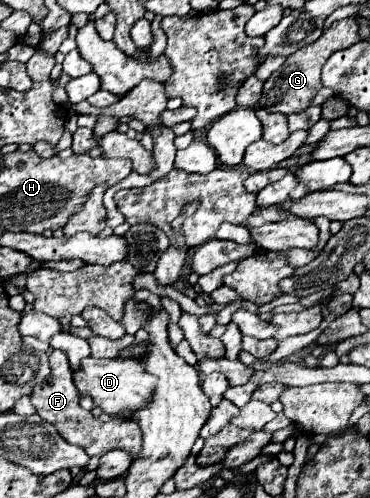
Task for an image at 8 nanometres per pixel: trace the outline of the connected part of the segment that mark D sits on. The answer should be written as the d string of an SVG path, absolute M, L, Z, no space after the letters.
M90 356L80 362L80 368L72 372L72 378L78 388L80 398L90 396L92 402L106 414L116 414L122 408L130 408L130 410L142 408L150 400L152 390L156 386L156 376L148 374L144 366L134 358L132 360L120 360L120 358L96 360Z

